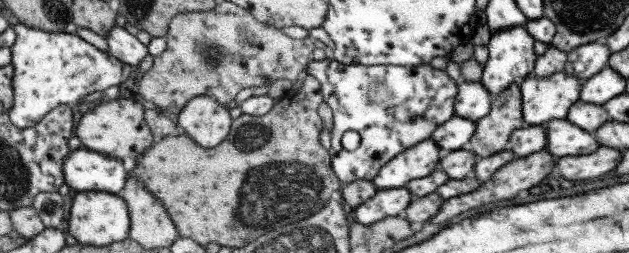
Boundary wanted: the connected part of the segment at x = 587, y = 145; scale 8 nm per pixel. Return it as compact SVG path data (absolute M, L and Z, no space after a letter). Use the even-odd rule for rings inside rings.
M554 119L545 125L547 145L544 149L557 158L568 154L590 154L598 148L593 133L582 130L568 119Z

